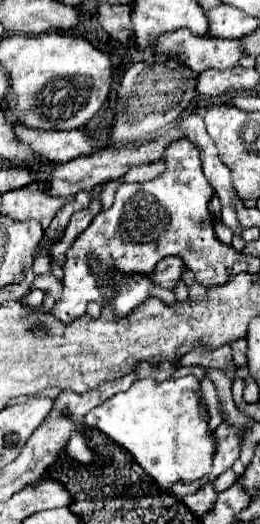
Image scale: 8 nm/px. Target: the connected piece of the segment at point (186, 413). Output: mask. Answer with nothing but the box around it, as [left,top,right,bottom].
[66,375,214,487]

